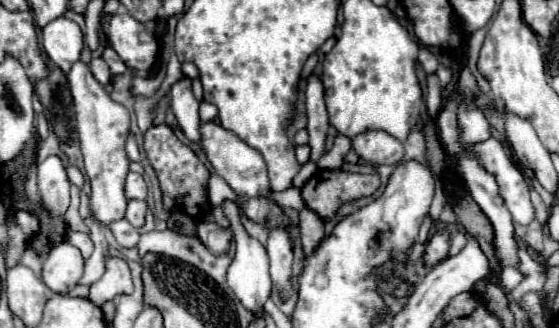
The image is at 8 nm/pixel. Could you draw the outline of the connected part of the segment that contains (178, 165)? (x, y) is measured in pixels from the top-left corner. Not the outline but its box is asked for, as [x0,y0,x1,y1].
[145,124,209,218]

